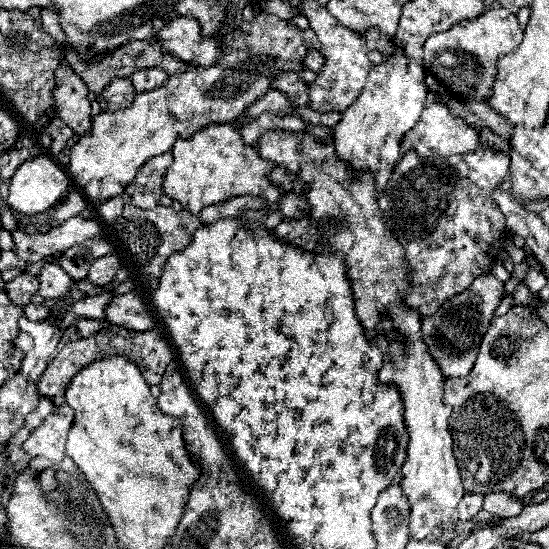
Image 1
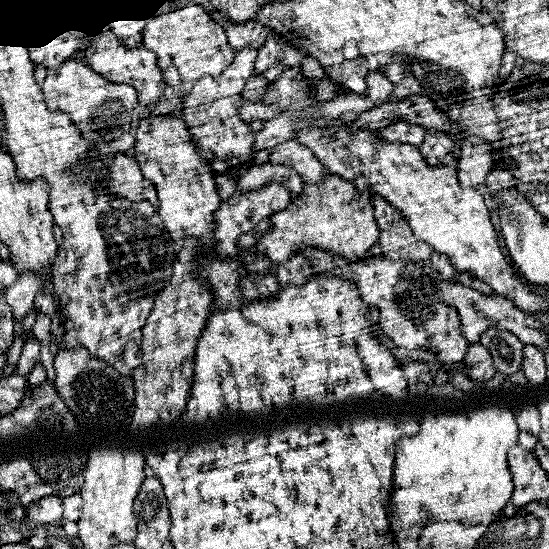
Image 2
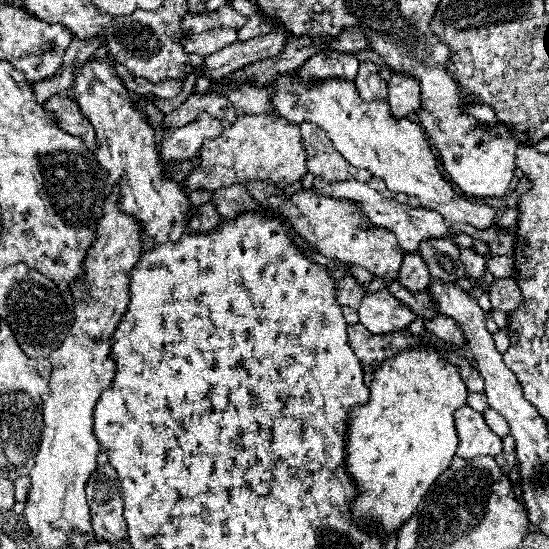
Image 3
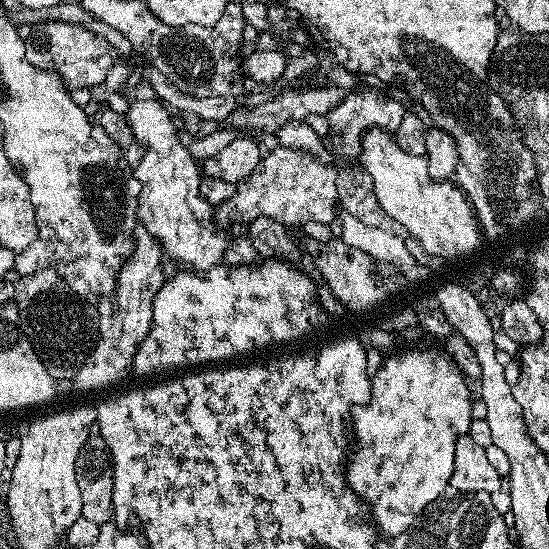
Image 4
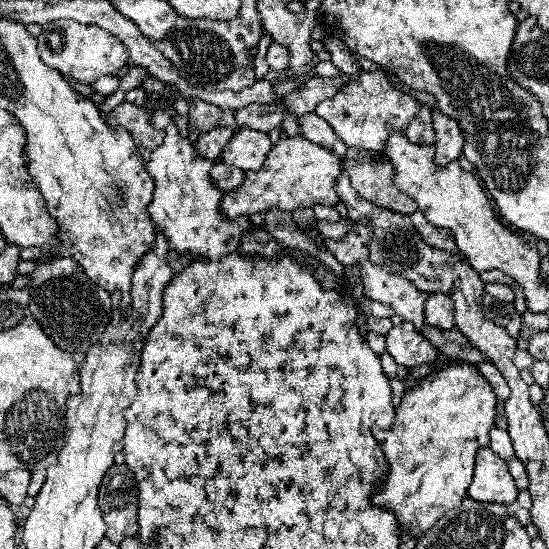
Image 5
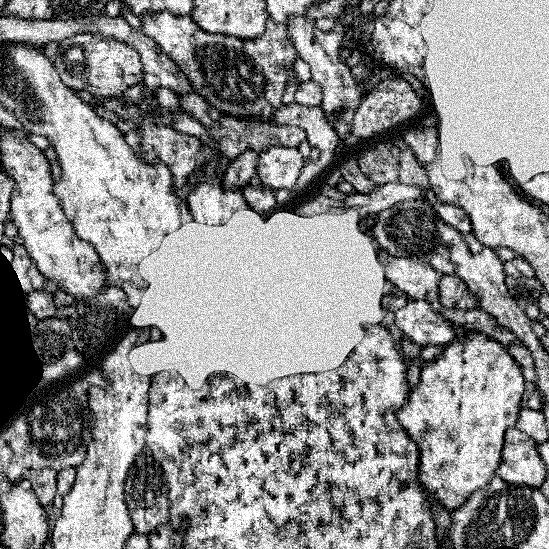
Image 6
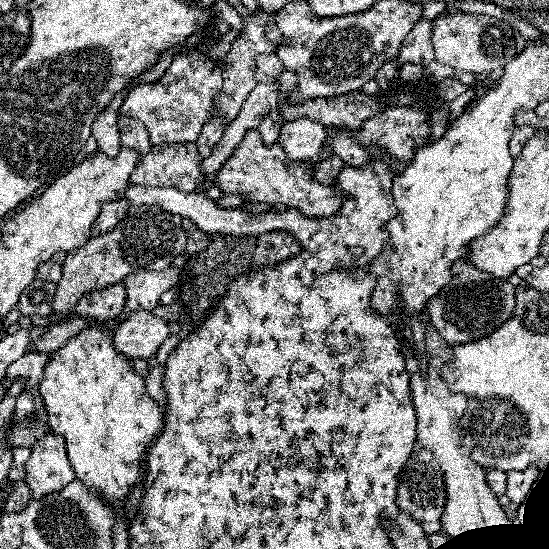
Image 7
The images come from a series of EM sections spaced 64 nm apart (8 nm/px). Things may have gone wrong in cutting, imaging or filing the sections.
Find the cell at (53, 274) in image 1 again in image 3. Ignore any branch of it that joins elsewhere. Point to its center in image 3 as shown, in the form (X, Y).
(474, 264)

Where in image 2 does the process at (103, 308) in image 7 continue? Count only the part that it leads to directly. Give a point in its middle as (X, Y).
(479, 365)

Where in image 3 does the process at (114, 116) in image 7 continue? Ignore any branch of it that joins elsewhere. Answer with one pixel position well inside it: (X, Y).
(404, 92)

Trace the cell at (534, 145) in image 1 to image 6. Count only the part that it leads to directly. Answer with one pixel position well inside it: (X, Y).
(48, 236)

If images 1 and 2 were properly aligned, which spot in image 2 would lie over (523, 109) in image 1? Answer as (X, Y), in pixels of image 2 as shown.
(38, 154)

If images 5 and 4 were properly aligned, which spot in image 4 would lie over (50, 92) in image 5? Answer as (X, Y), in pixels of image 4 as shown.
(38, 100)

